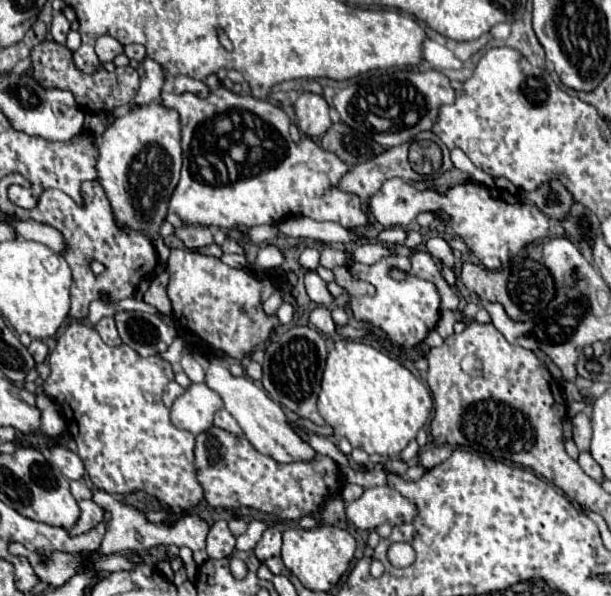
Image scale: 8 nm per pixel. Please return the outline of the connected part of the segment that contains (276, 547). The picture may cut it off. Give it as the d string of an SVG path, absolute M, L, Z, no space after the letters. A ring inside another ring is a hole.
M268 527L262 535L262 539L256 543L254 553L260 561L264 561L268 557L280 555L280 547L282 547L282 533L276 527Z

